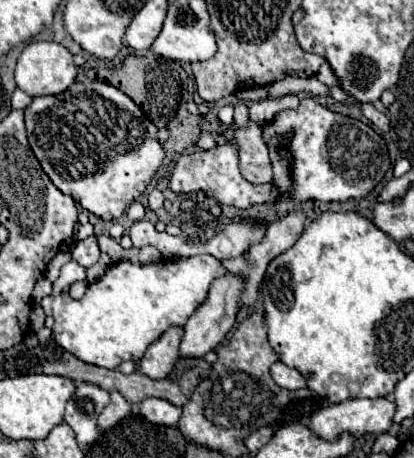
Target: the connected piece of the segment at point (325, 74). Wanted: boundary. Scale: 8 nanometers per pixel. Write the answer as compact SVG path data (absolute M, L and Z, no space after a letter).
M324 63L324 65L320 67L320 71L316 73L316 79L322 81L322 83L326 83L326 85L330 85L330 87L336 85L336 75L332 75L332 67L330 67L328 63Z

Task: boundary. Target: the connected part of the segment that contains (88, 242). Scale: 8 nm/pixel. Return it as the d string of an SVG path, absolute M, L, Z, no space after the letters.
M90 235L82 241L76 243L76 247L72 249L72 259L78 261L82 267L90 267L98 261L100 257L100 249L98 249L98 237Z

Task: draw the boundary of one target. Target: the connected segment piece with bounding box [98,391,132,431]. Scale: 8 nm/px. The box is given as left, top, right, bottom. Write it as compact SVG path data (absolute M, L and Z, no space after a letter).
M112 391L110 405L98 415L98 427L100 427L100 431L114 427L120 419L124 419L130 413L130 409L132 409L130 403L118 391Z

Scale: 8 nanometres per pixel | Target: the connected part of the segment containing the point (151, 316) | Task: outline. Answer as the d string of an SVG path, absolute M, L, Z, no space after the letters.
M196 255L186 261L158 261L154 265L144 265L144 267L120 261L112 263L98 281L90 283L82 299L72 299L68 293L60 293L56 297L52 295L44 297L40 305L48 307L50 315L54 317L52 337L60 347L64 347L68 353L76 355L84 363L116 369L122 361L140 361L146 347L156 339L160 339L160 335L168 327L184 325L188 321L188 315L192 315L192 311L200 303L204 303L212 279L224 273L226 269L212 255Z

